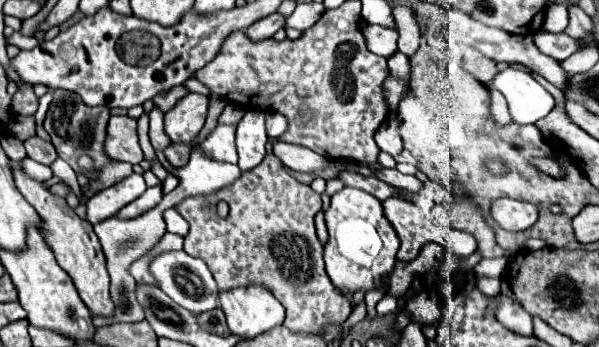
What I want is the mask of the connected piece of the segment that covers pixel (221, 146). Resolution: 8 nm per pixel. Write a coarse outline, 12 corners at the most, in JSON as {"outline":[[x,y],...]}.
{"outline":[[217,126],[201,150],[237,162],[235,126]]}

